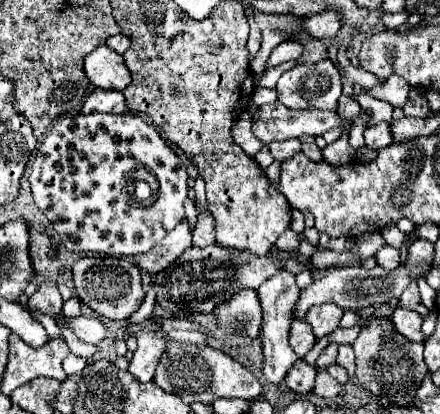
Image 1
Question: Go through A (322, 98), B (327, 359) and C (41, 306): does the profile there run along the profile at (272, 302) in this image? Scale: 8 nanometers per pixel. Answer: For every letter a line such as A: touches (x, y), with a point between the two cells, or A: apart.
A: apart
B: apart
C: apart

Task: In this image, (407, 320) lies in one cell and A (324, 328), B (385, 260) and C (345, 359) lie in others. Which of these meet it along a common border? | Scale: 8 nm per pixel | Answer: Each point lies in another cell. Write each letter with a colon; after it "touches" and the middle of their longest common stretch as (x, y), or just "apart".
A: apart
B: apart
C: apart

